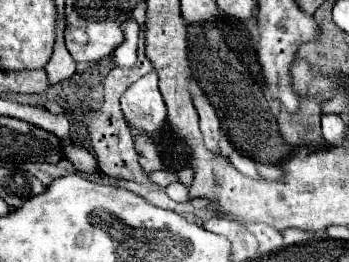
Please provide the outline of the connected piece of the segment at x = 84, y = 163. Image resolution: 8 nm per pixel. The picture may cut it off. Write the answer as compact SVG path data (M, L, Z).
M64 143L64 147L66 147L66 157L70 159L70 163L78 169L78 171L82 171L82 173L100 173L100 169L98 169L98 161L86 151L86 149L82 149L82 147L78 147L78 145L66 145Z

